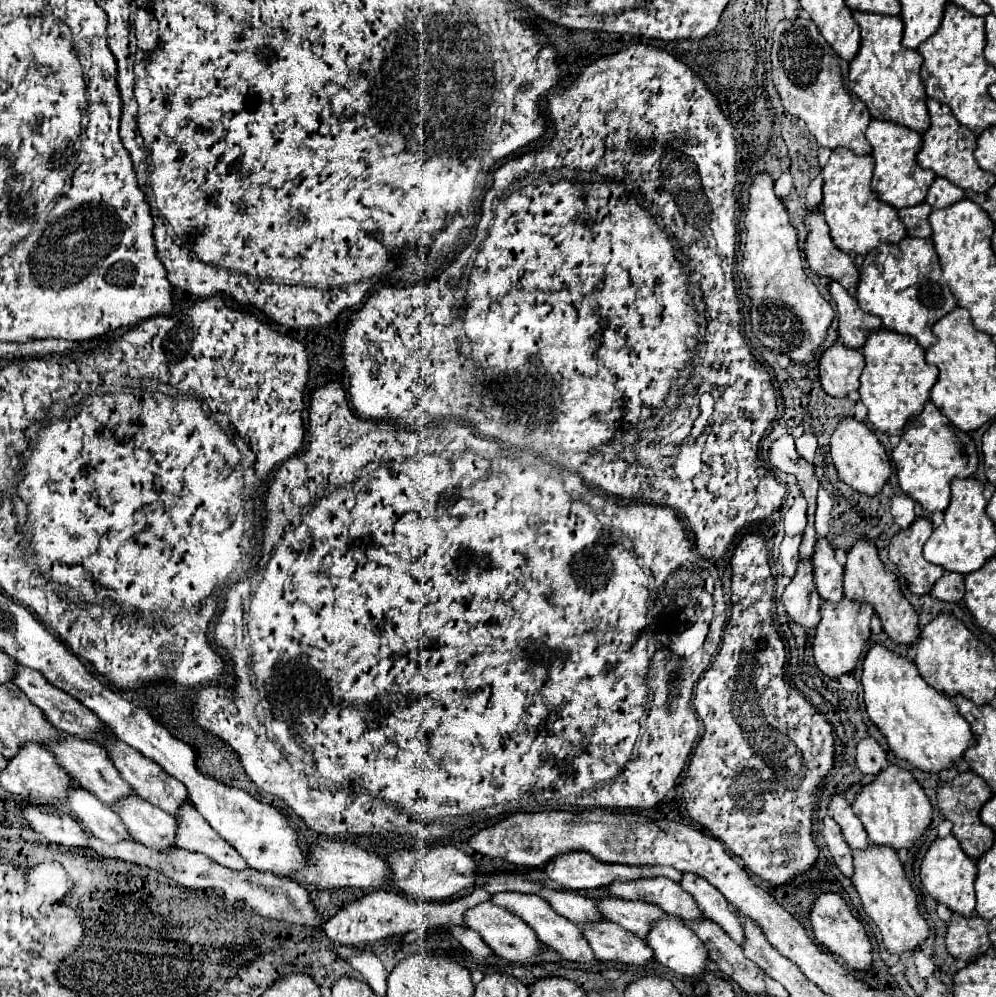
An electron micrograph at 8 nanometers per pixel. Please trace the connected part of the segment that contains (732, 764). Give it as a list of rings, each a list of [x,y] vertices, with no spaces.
[[[746,534],[736,544],[730,566],[730,620],[724,628],[716,660],[696,684],[694,708],[704,724],[704,734],[696,744],[682,782],[684,802],[688,816],[722,840],[728,852],[740,856],[752,874],[770,884],[786,886],[812,870],[818,860],[818,846],[812,838],[812,812],[816,806],[816,790],[834,766],[834,736],[826,718],[784,678],[786,648],[772,620],[776,588],[764,536]]]

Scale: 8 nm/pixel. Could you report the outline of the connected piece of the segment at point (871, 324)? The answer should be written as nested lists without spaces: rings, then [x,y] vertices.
[[[830,282],[830,294],[838,310],[838,320],[840,320],[838,332],[840,332],[842,344],[848,348],[860,350],[866,344],[868,334],[874,330],[880,330],[882,320],[878,316],[864,312],[856,304],[856,300],[852,300],[848,290],[844,290],[838,282]]]

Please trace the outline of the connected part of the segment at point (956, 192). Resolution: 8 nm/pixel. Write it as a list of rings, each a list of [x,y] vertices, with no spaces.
[[[936,178],[934,184],[928,190],[926,202],[938,210],[938,208],[948,208],[956,202],[960,202],[964,198],[964,190],[960,190],[958,186],[954,186],[950,180],[946,178]]]

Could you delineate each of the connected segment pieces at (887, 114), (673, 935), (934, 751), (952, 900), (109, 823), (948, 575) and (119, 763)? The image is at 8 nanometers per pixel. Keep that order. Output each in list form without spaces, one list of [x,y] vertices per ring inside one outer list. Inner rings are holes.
[[[854,12],[854,20],[862,30],[862,44],[858,56],[850,62],[848,90],[866,102],[872,118],[890,120],[900,126],[912,128],[916,132],[926,132],[930,128],[930,116],[926,108],[924,82],[920,80],[920,66],[924,58],[916,50],[904,50],[902,40],[902,20],[900,16],[864,14]]]
[[[676,918],[656,922],[646,938],[646,944],[652,946],[660,964],[688,978],[700,976],[710,962],[708,948],[702,940]]]
[[[874,644],[866,652],[862,686],[870,720],[884,734],[890,750],[910,766],[928,774],[940,774],[942,770],[956,766],[964,752],[974,744],[970,724],[958,714],[956,704],[930,688],[912,662],[880,644]]]
[[[954,836],[938,838],[930,850],[926,852],[926,858],[920,866],[920,878],[928,894],[940,902],[946,904],[952,912],[958,912],[962,916],[974,914],[974,880],[976,880],[976,862],[964,854],[960,848],[960,842]]]
[[[70,788],[68,806],[72,816],[96,838],[114,844],[120,840],[128,840],[128,830],[124,828],[120,816],[96,796],[92,796],[84,788]]]
[[[944,572],[944,576],[934,584],[930,596],[942,602],[960,602],[964,598],[964,576],[956,572]]]
[[[116,740],[116,744],[108,744],[106,750],[108,750],[108,754],[112,756],[112,762],[114,762],[114,766],[118,768],[118,772],[122,774],[122,778],[132,784],[134,792],[136,792],[142,800],[148,800],[150,804],[156,804],[156,806],[162,808],[164,812],[168,812],[168,814],[172,814],[174,818],[178,818],[178,808],[188,802],[188,798],[186,798],[186,788],[184,788],[182,782],[174,780],[174,778],[172,778],[170,774],[166,774],[158,764],[154,764],[154,762],[148,760],[148,758],[144,758],[138,750],[134,750],[132,746],[128,746],[128,744],[120,742],[120,740]]]

